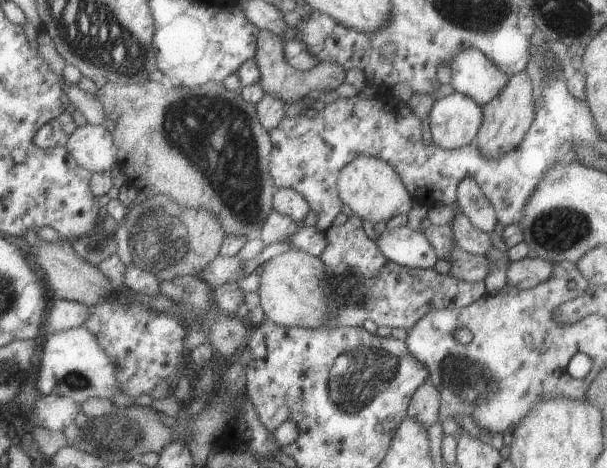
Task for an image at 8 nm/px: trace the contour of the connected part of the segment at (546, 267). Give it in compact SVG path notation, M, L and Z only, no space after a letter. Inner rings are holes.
M525 258L510 262L505 273L507 284L525 290L542 283L552 271L552 264L542 258Z

